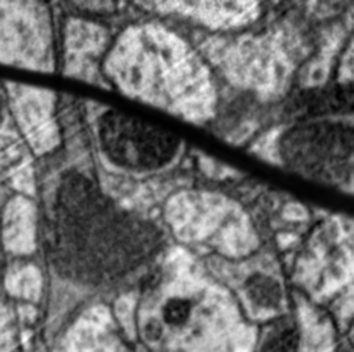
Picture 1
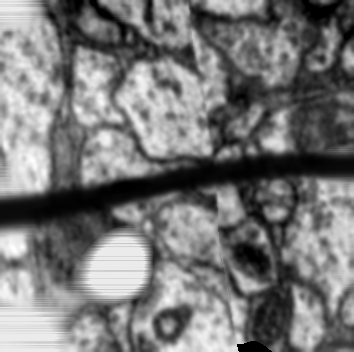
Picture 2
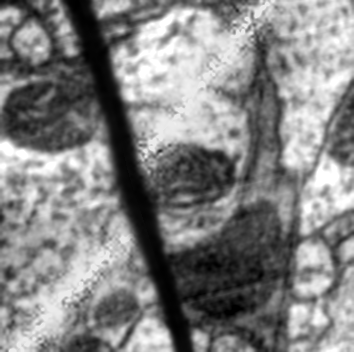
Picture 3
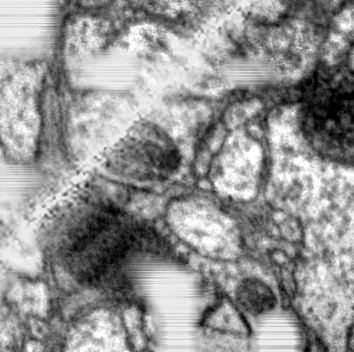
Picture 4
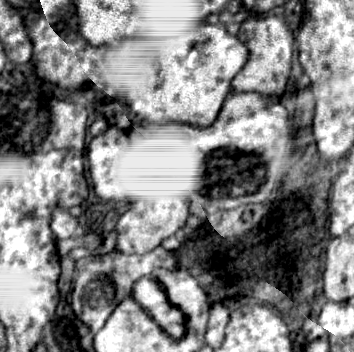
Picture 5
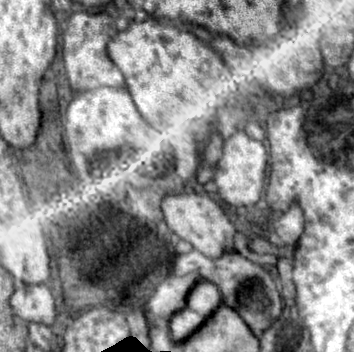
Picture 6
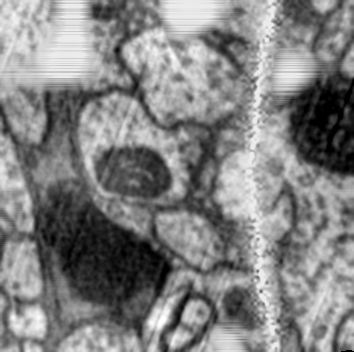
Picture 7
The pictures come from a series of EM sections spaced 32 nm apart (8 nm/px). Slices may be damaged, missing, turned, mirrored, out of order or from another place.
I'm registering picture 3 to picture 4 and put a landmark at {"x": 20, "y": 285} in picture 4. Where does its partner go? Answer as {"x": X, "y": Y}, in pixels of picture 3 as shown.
{"x": 314, "y": 310}

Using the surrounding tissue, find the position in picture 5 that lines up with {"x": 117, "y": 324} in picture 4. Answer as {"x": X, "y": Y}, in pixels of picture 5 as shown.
{"x": 236, "y": 320}

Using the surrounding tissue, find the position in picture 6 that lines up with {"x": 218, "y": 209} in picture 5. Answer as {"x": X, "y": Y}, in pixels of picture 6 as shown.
{"x": 151, "y": 189}

